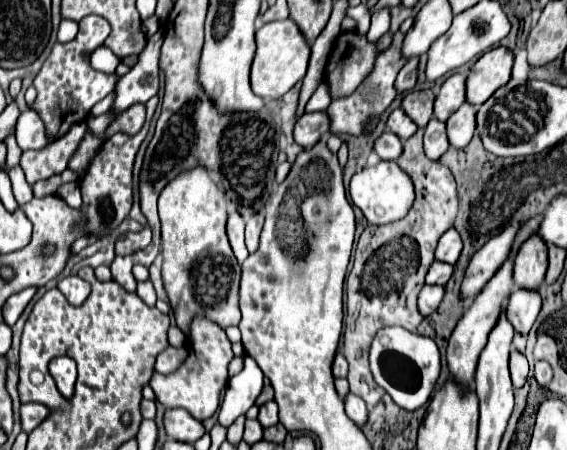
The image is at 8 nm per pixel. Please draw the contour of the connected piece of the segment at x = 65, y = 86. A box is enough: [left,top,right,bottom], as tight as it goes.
[29,16,117,144]

